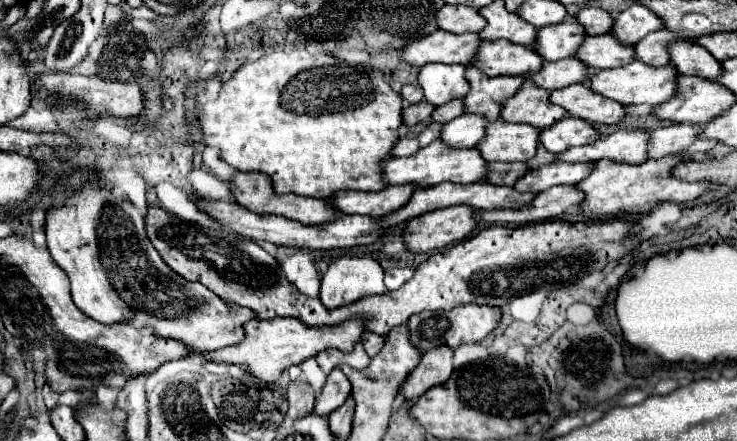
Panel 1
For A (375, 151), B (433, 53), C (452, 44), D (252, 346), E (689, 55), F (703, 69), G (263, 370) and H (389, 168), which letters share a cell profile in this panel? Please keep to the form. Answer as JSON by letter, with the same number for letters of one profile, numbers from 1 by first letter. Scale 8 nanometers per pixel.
{"A":1,"B":2,"C":2,"D":3,"E":4,"F":4,"G":3,"H":5}

